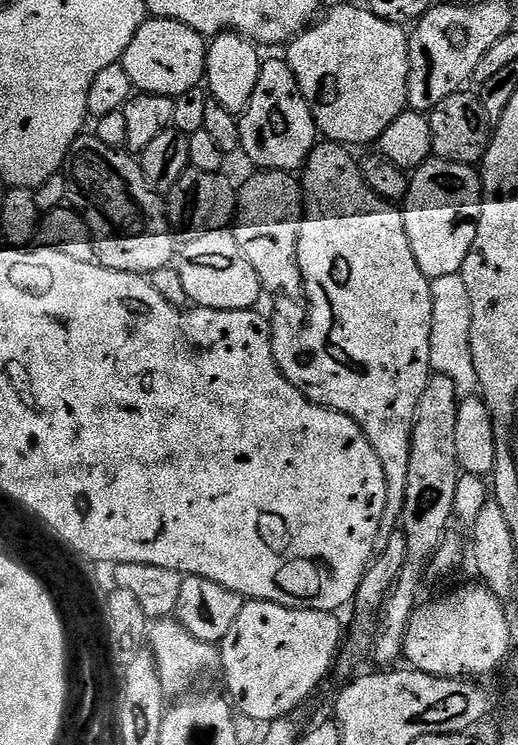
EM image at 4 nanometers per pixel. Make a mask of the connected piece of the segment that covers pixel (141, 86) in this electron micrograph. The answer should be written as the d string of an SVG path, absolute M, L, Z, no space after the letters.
M148 18L124 51L122 63L140 92L175 98L205 79L206 40L190 26L179 24L176 20Z

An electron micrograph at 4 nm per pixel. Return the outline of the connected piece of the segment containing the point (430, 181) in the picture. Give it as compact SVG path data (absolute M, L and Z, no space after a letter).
M432 158L411 173L408 196L402 201L406 238L410 238L410 250L414 250L418 270L422 270L422 274L426 274L429 280L446 278L446 274L459 272L460 267L466 262L466 254L470 254L476 241L476 221L480 218L481 199L481 173L467 164L455 164Z

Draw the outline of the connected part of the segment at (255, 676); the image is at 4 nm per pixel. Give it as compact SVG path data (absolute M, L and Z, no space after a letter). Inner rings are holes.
M248 600L242 606L242 610L238 614L238 618L234 618L234 626L230 626L230 630L226 633L226 638L221 640L218 647L220 649L219 667L224 668L224 684L228 687L226 696L234 705L235 711L241 716L252 718L259 722L271 722L280 719L283 716L290 715L301 707L300 703L323 682L324 679L333 671L334 665L337 663L337 655L342 645L342 628L340 632L339 615L330 612L319 612L318 610L302 610L301 608L287 608L281 604L274 602L266 602L265 600Z

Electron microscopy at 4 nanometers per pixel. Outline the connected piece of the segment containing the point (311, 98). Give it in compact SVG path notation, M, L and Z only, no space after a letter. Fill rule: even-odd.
M340 4L337 8L329 10L328 17L325 20L323 18L317 19L315 23L305 28L299 36L287 45L287 48L289 47L288 53L286 53L287 62L292 67L296 80L300 83L300 92L310 106L321 137L345 146L353 146L352 144L375 145L382 133L390 126L390 122L394 122L406 111L408 108L408 38L409 33L401 25L392 24L389 20L378 18L373 12L368 11L367 7L355 8L352 4Z

